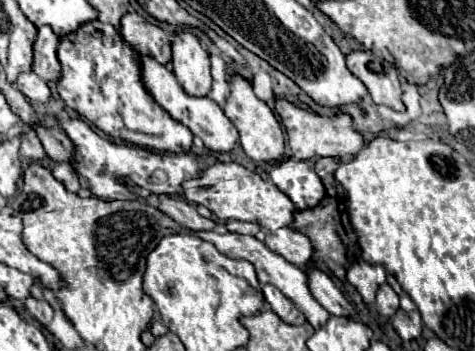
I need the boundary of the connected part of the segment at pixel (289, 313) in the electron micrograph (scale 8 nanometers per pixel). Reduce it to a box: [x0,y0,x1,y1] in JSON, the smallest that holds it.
[263,284,305,324]

